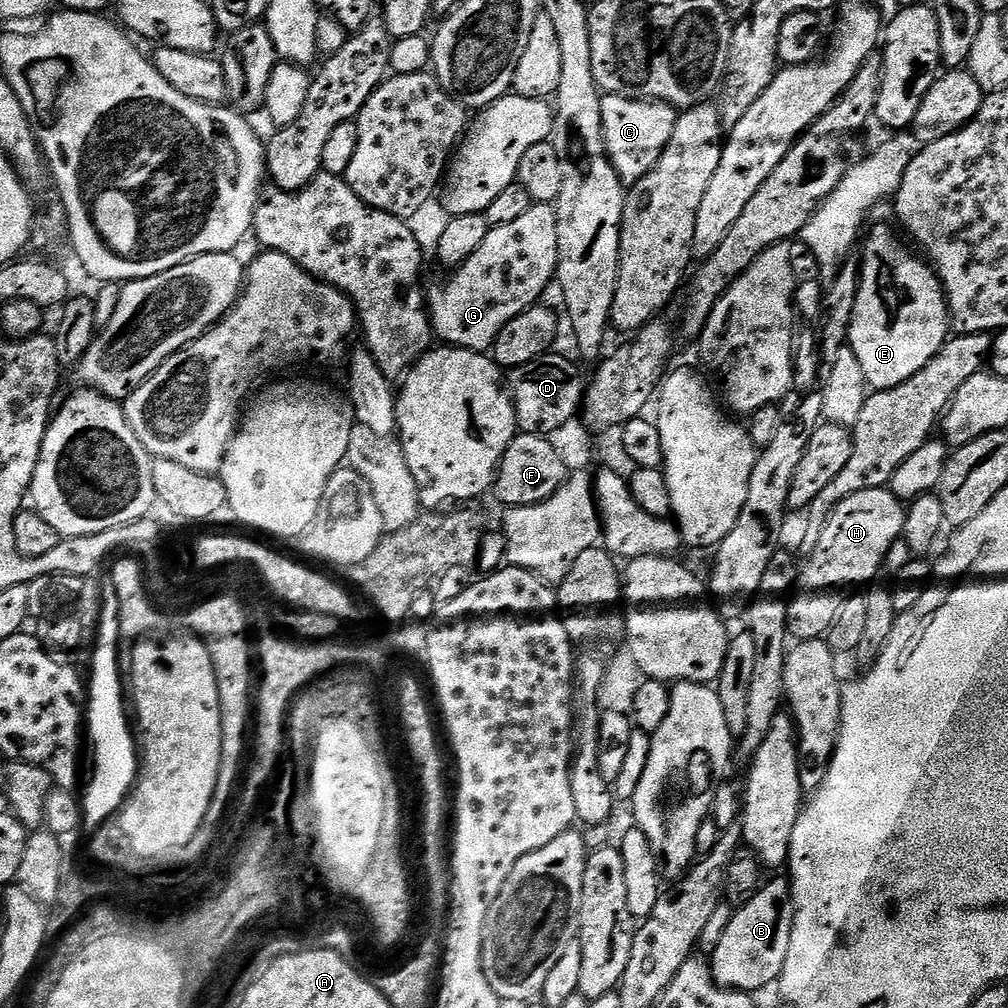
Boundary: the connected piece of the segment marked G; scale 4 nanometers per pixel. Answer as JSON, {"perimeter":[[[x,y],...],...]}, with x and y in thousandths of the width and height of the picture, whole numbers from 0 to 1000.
{"perimeter":[[[529,201],[518,216],[505,220],[502,224],[485,226],[478,244],[462,256],[462,260],[447,271],[448,274],[438,286],[425,286],[423,298],[427,303],[429,327],[437,333],[441,342],[483,350],[494,335],[498,323],[505,321],[514,312],[533,301],[532,298],[552,276],[554,264],[554,220],[552,208],[547,202]]]}

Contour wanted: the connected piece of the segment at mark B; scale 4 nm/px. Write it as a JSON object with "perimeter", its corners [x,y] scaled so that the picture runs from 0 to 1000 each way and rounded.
{"perimeter":[[[781,872],[766,873],[757,878],[754,884],[744,891],[742,897],[735,897],[724,911],[724,919],[720,919],[712,938],[704,946],[706,969],[713,980],[725,980],[727,984],[750,986],[753,980],[762,980],[771,975],[780,958],[780,946],[784,946],[784,927],[788,912],[786,896],[786,879]]]}

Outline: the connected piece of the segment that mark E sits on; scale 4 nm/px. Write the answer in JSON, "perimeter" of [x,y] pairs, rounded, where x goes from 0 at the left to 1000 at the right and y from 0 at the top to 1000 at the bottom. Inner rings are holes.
{"perimeter":[[[869,226],[859,238],[860,234],[857,255],[851,258],[853,283],[841,341],[855,363],[860,384],[874,389],[907,375],[941,336],[940,297],[925,263],[912,253],[904,254],[883,227]]]}

